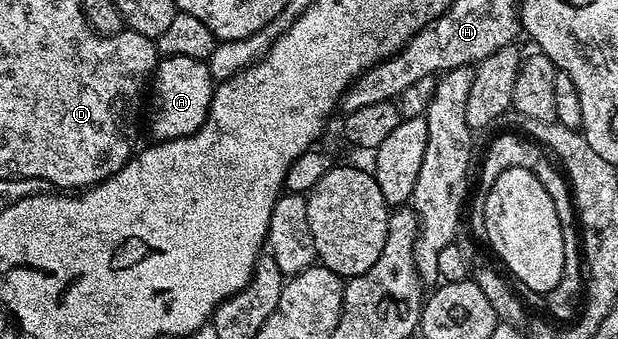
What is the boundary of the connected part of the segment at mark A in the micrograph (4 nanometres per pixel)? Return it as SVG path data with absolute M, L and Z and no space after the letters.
M161 58L154 72L155 83L156 100L152 103L152 120L148 123L153 140L186 137L204 124L214 90L214 80L205 60Z

